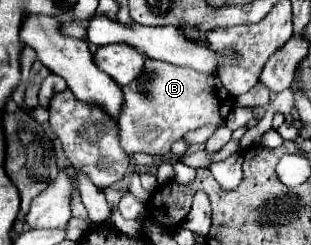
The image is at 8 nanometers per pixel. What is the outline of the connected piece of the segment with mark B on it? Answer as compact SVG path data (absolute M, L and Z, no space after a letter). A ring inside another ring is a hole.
M146 58L142 74L134 82L122 86L122 92L124 102L118 116L118 126L122 148L130 156L136 152L164 156L170 152L170 146L186 132L206 124L222 126L234 106L230 92L222 86L220 80L216 80L216 76L160 60L156 60L152 66L150 58Z

